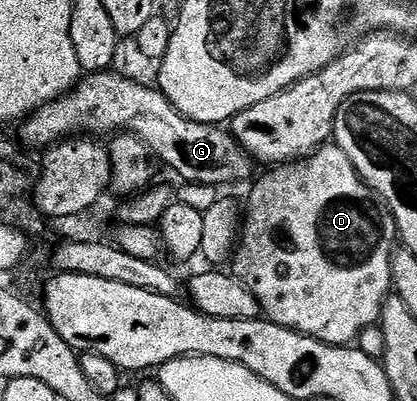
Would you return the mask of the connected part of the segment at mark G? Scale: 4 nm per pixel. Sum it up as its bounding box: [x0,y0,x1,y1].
[20,70,255,184]

